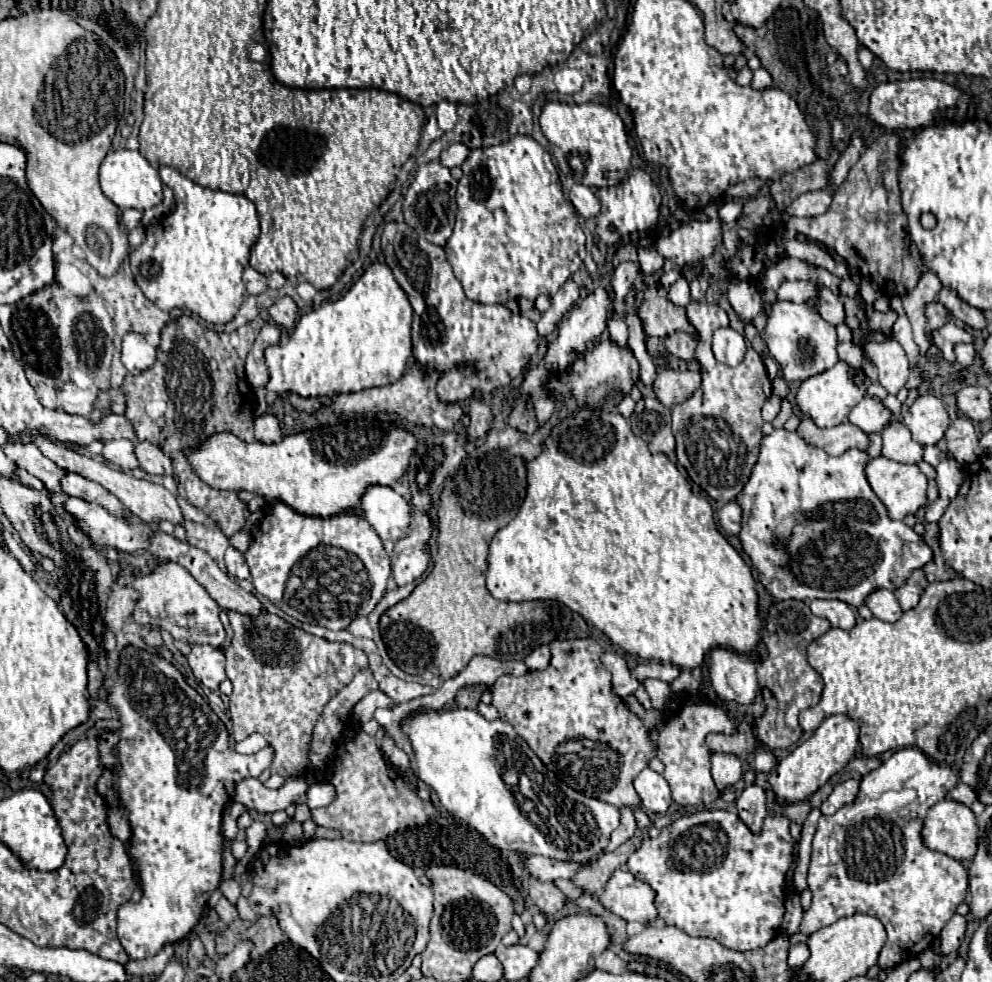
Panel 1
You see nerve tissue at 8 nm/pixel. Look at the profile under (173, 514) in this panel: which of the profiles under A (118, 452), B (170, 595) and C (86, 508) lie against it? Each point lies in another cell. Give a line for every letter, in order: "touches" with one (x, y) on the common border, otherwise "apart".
A: touches (120, 468)
B: apart
C: touches (148, 522)

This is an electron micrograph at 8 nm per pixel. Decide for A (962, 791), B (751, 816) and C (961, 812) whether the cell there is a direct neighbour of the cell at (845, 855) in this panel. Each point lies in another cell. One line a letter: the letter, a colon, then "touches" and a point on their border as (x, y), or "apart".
A: touches (951, 788)
B: apart
C: touches (926, 845)

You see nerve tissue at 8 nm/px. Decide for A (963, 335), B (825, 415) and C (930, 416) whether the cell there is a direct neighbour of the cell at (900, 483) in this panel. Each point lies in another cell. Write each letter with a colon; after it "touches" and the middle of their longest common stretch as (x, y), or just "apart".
A: apart
B: apart
C: apart

